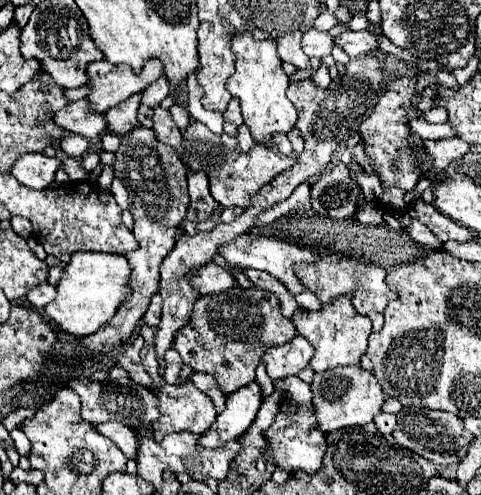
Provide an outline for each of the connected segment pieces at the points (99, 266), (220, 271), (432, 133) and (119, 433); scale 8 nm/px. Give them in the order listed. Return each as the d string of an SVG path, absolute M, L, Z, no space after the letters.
M74 252L70 264L64 268L60 284L56 286L58 294L56 298L44 306L44 312L60 326L62 332L72 334L72 336L88 336L94 334L102 324L106 324L118 310L118 306L130 296L130 288L126 286L128 282L128 262L124 256L116 256L116 254L104 254L104 252Z
M212 262L198 268L198 272L190 272L190 284L200 294L214 294L214 292L224 292L228 288L234 288L236 280L226 268Z
M410 118L408 124L410 124L410 130L416 136L420 136L422 140L438 140L438 138L446 138L446 136L456 136L452 132L452 128L448 126L448 122L430 124L430 122L424 122L424 120L418 120L418 118Z
M102 422L96 424L96 430L110 438L122 452L126 458L136 458L136 448L138 448L138 436L134 434L134 430L130 430L128 426L120 424L120 422Z

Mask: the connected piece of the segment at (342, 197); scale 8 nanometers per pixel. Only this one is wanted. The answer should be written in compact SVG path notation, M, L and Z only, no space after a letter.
M344 164L326 170L310 190L310 202L318 214L330 218L352 218L352 206L358 202L356 196L360 194L360 186L350 180Z

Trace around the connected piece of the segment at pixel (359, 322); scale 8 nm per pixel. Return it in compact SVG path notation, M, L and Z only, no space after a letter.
M340 296L334 304L322 306L320 312L298 312L294 316L294 326L300 336L304 336L314 346L314 356L310 368L314 372L326 372L336 366L350 366L358 364L360 358L366 354L368 336L372 332L372 322L368 316L362 316L350 304L350 296Z

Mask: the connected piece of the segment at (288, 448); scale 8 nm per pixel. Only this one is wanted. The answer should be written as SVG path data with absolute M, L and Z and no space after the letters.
M288 376L284 380L278 380L274 382L274 386L284 392L284 398L280 402L280 410L276 414L274 424L266 432L270 456L276 460L276 466L286 472L304 470L308 474L314 474L322 466L322 456L326 452L326 438L322 432L312 430L316 422L312 412L312 390L298 376Z

